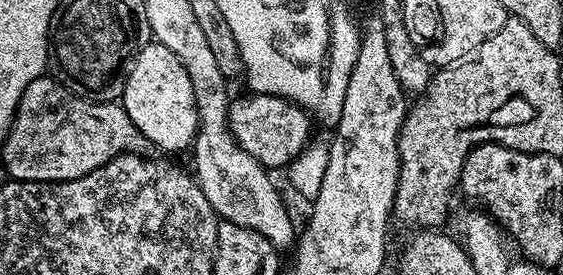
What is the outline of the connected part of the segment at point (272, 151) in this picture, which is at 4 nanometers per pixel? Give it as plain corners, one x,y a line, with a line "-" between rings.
245,93
230,101
230,132
232,137
264,168
289,168
290,162
311,142
312,120
301,107
275,95

